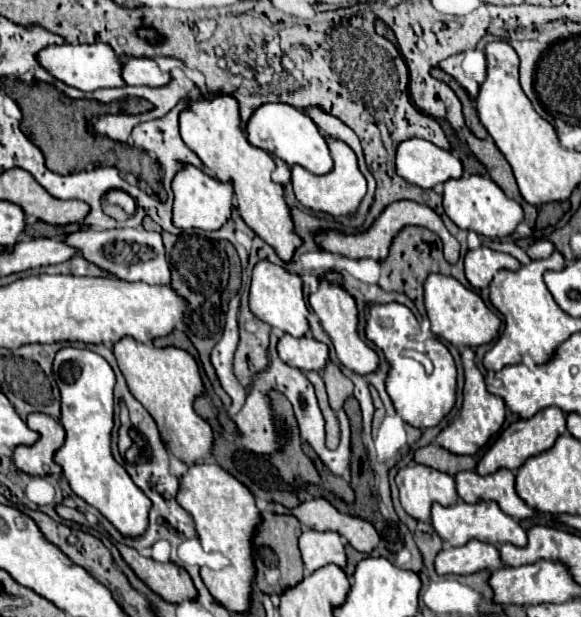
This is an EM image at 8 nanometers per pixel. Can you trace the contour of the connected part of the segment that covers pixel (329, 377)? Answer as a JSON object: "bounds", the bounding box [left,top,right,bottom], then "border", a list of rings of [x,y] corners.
{"bounds":[322,362,354,412],"border":[[[328,362],[328,366],[322,370],[322,378],[326,382],[330,406],[332,406],[334,412],[338,412],[344,406],[344,400],[352,394],[354,384],[352,384],[350,378],[346,378],[342,374],[342,370],[338,368],[338,364],[334,364],[334,362]]]}

